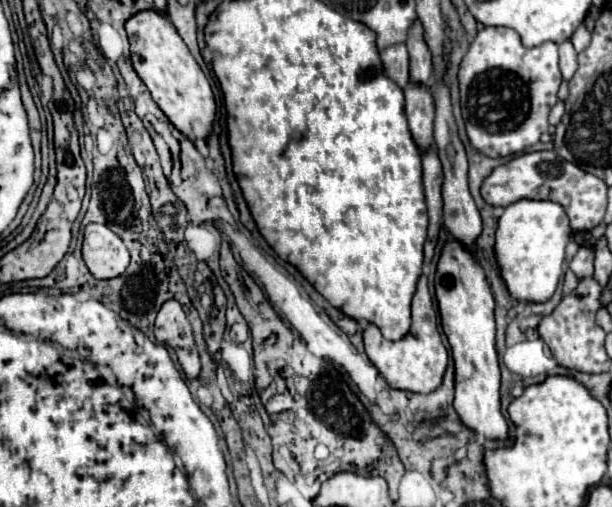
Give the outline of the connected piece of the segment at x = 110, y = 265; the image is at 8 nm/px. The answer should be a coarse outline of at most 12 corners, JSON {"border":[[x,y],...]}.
{"border":[[104,224],[84,228],[82,258],[94,278],[126,272],[130,252]]}

